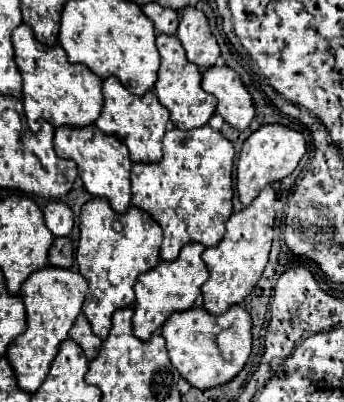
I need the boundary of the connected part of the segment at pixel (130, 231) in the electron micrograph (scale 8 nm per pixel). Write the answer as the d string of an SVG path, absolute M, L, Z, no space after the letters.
M92 198L82 206L80 214L80 242L76 250L76 264L88 282L88 298L82 306L92 332L106 340L112 326L112 314L134 304L134 282L146 270L152 270L160 256L162 230L144 210L130 208L126 214L116 214L106 198Z

